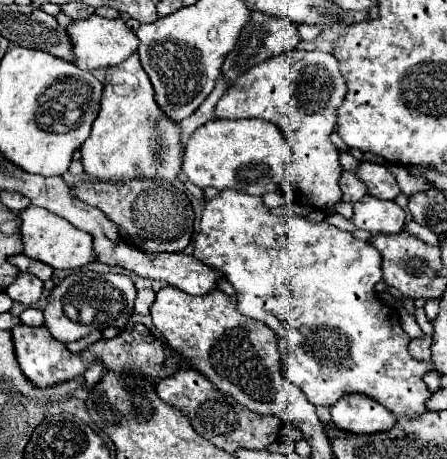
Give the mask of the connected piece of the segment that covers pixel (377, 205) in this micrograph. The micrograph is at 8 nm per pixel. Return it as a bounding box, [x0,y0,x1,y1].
[353,195,405,233]

